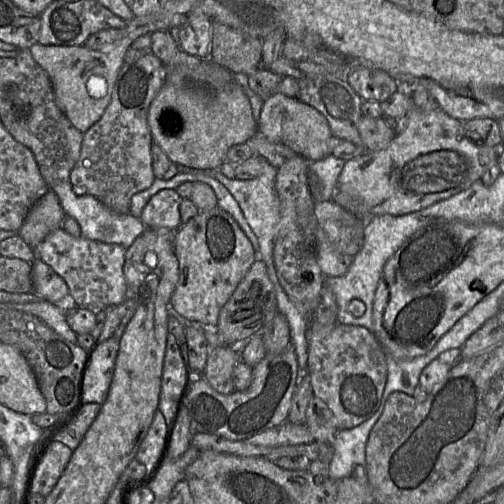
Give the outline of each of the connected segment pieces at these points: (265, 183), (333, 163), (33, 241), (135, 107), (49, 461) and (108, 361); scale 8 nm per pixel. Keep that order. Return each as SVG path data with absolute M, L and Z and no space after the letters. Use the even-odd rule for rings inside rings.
M266 161L262 173L251 180L230 179L225 177L220 170L209 170L207 173L207 175L223 184L238 202L247 223L258 239L260 247L258 255L265 262L268 276L272 283L280 282L275 269L273 256L277 227L280 221L280 199L275 188L277 171L278 169Z
M332 155L326 158L311 161L308 164L308 183L310 176L315 175L321 184L321 191L314 198L316 202L323 202L332 199L336 190L339 175L346 161Z
M48 189L31 207L18 235L35 249L49 233L62 227L65 217L57 194Z
M151 51L136 62L123 62L110 102L101 118L83 133L78 160L69 180L78 195L89 194L110 210L128 214L131 197L151 186L154 179L148 111L165 81L166 68Z
M53 442L37 468L33 485L33 494L47 497L58 483L66 469L73 450L60 442Z
M113 337L96 346L89 365L83 372L82 403L102 404L111 385L120 340Z

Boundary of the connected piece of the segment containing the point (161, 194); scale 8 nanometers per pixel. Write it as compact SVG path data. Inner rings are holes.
M176 189L160 190L150 198L140 219L146 228L175 232L182 225L179 211L181 200Z

